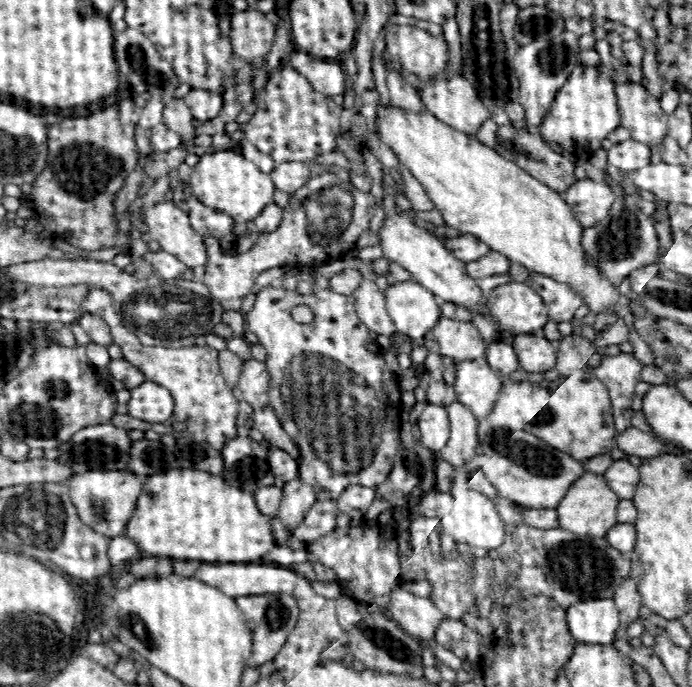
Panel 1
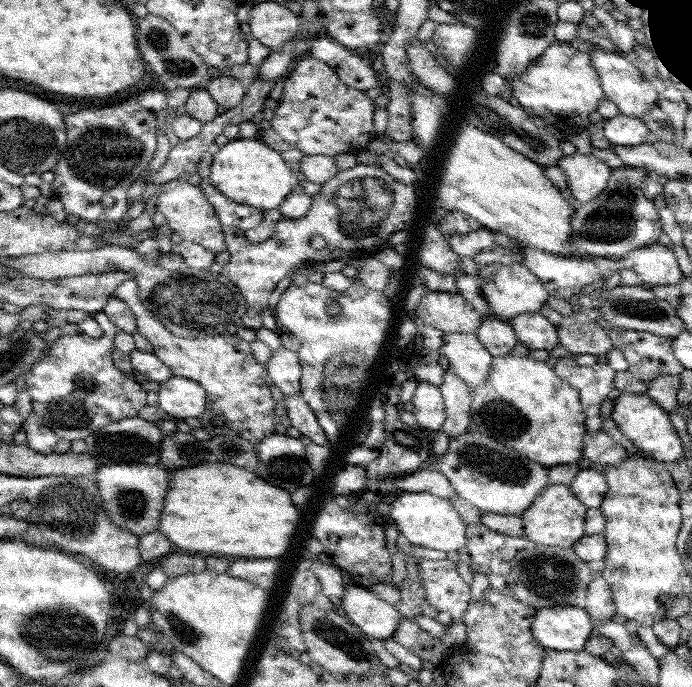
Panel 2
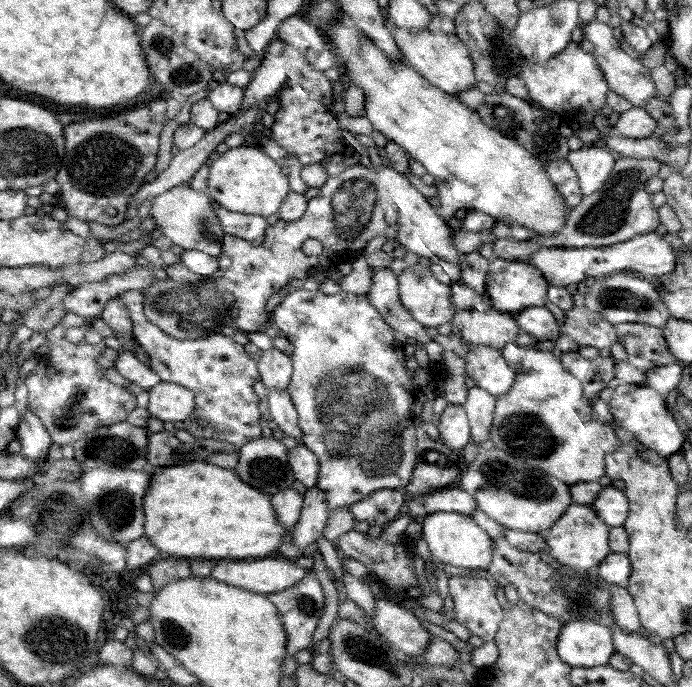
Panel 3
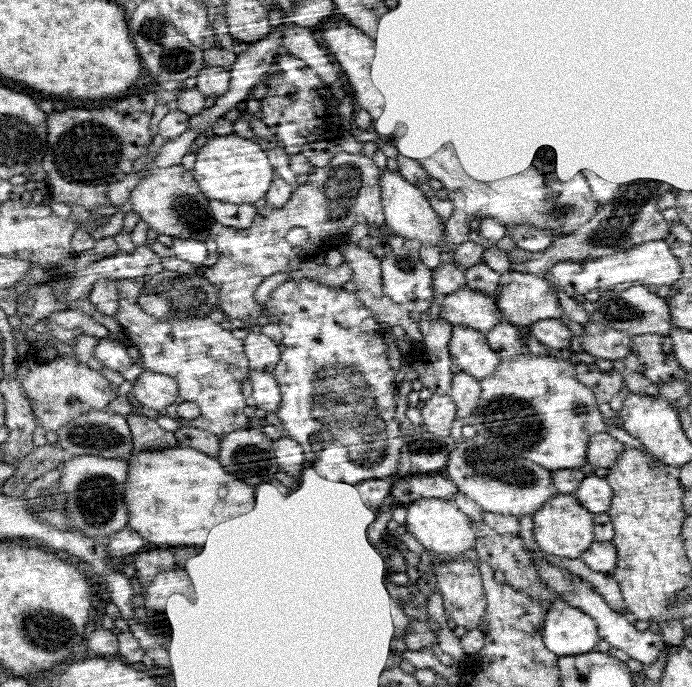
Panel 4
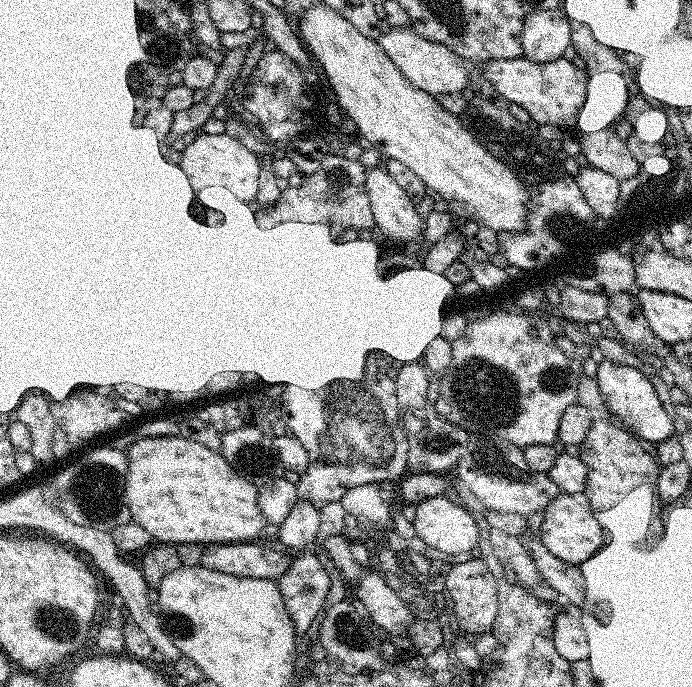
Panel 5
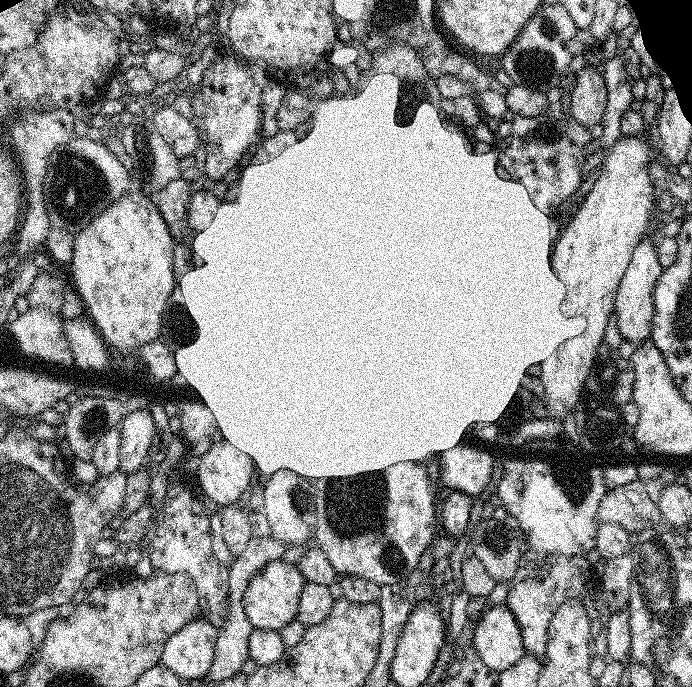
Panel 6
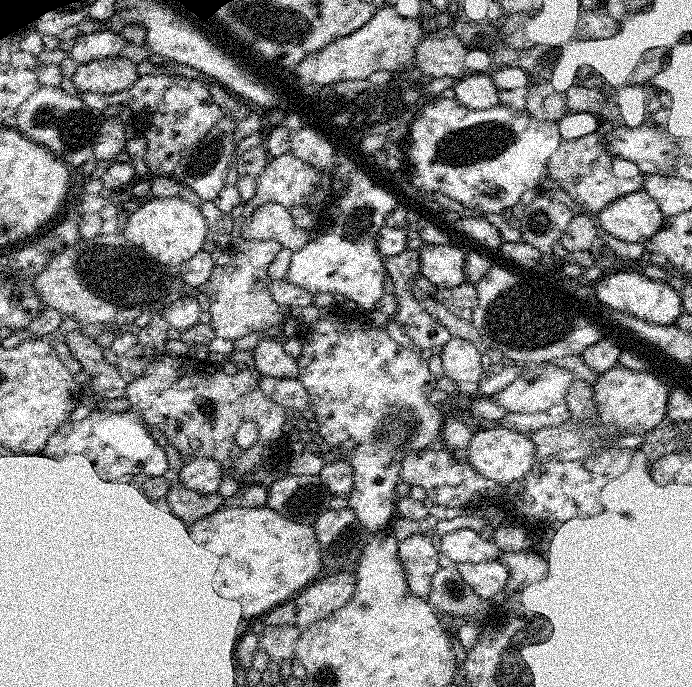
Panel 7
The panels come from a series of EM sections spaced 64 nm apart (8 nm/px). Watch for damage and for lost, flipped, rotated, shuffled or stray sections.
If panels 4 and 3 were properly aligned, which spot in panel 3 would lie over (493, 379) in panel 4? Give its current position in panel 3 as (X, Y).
(505, 391)

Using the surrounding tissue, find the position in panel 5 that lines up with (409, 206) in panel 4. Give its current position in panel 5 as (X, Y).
(403, 216)

